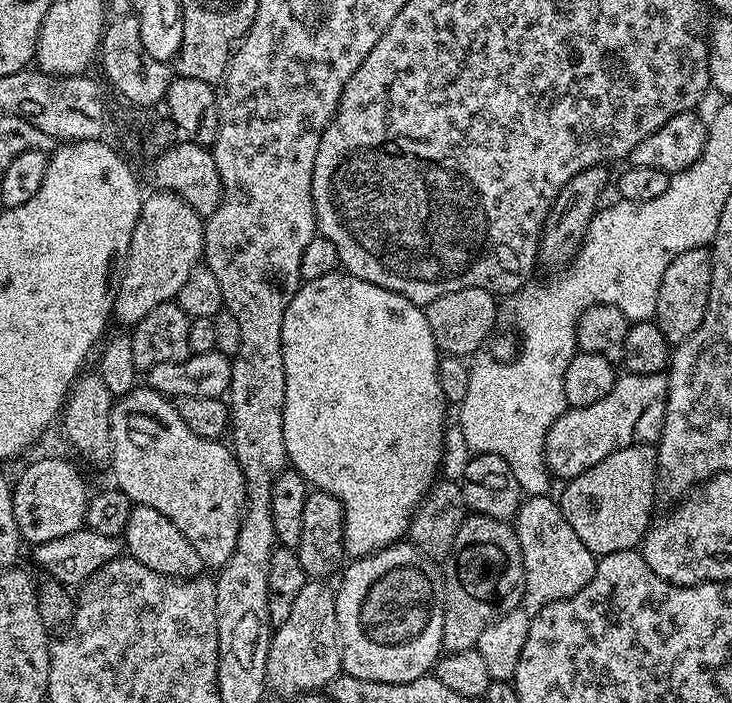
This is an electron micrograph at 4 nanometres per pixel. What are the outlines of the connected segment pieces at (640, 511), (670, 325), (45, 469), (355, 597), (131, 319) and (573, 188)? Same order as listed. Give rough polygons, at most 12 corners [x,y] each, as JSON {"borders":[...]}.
{"borders":[[[631,444],[563,485],[558,503],[599,558],[641,547],[656,444]],[[712,253],[678,254],[658,286],[654,323],[686,342],[710,298]],[[62,458],[13,483],[15,522],[35,546],[85,525],[90,492]],[[411,542],[335,589],[340,663],[405,684],[442,655],[441,565]],[[163,190],[140,205],[112,310],[134,326],[204,259],[205,221]],[[604,164],[574,174],[548,211],[541,265],[567,266],[610,182]]]}

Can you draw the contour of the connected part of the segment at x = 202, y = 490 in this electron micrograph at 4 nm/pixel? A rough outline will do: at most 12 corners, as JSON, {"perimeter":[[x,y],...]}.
{"perimeter":[[137,386],[112,405],[115,487],[166,514],[209,569],[246,486],[227,443]]}

